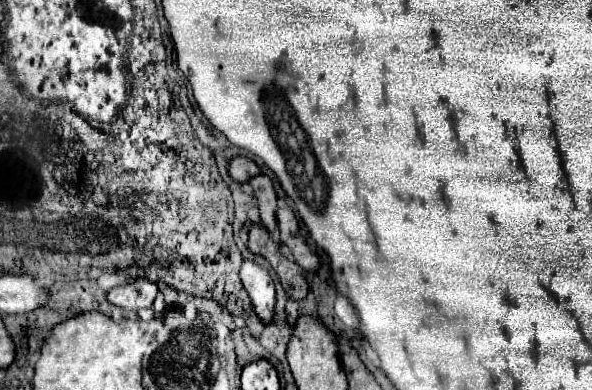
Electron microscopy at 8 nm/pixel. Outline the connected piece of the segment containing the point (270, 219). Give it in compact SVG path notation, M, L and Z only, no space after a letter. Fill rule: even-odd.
M256 175L252 181L248 181L248 185L252 187L254 197L256 197L256 205L258 205L258 211L260 211L260 223L264 225L264 229L268 229L268 233L270 233L272 239L278 239L276 215L274 215L276 193L274 193L270 177Z

